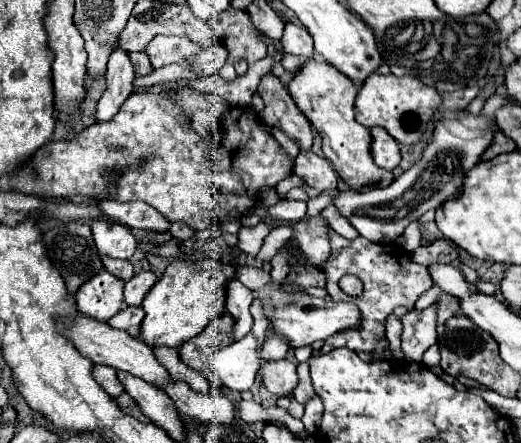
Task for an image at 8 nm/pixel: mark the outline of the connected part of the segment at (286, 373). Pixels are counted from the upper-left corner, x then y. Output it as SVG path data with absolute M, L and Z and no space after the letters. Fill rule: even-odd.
M259 358L259 378L265 390L275 396L287 396L297 386L295 364L289 360L263 360Z

